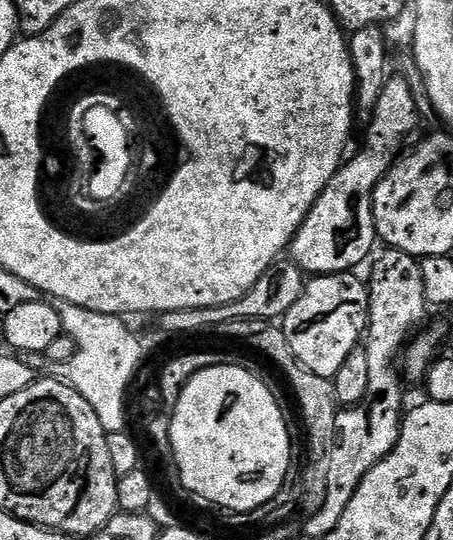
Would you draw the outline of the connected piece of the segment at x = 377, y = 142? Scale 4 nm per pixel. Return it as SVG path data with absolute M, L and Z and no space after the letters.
M389 75L378 102L367 117L368 129L364 132L360 153L340 165L291 242L290 259L305 274L332 276L336 272L352 272L371 254L372 247L378 244L372 191L405 151L404 143L420 119L422 113L416 103L416 92L408 85L407 78Z

